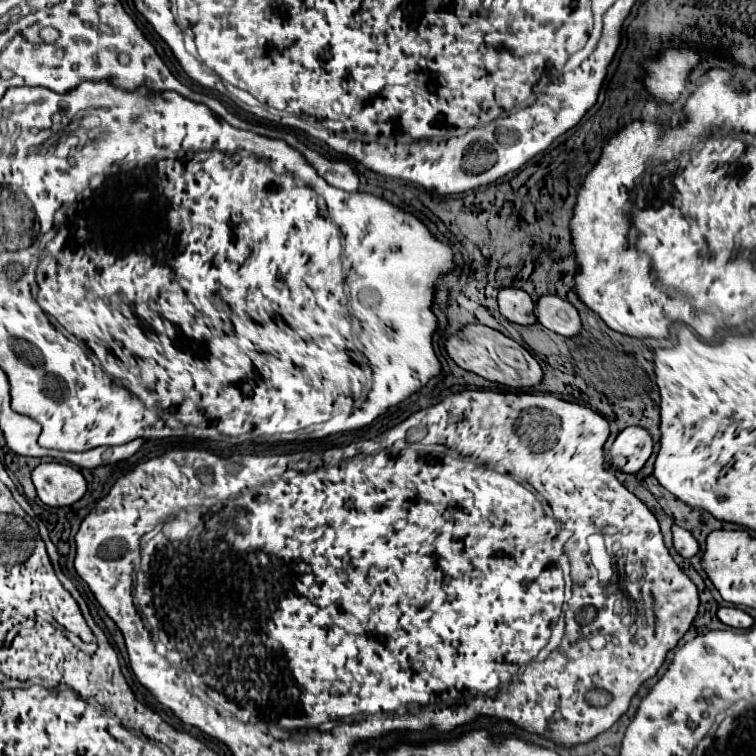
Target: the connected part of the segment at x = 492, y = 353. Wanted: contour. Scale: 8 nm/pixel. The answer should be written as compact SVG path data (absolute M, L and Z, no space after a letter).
M468 324L468 326L464 326L458 334L450 336L450 338L446 340L446 352L448 352L448 356L450 356L460 368L470 370L470 372L474 372L474 374L478 374L478 376L482 376L482 378L486 378L486 380L490 380L490 382L498 382L498 384L504 384L504 386L508 386L508 388L532 388L532 386L536 386L536 384L542 382L544 372L542 372L538 360L536 360L528 350L522 350L522 356L526 358L528 368L518 370L518 368L508 366L508 364L498 356L498 352L496 352L498 346L520 348L520 344L514 342L512 338L504 336L502 332L498 332L498 330L494 330L494 328L482 326L482 324Z

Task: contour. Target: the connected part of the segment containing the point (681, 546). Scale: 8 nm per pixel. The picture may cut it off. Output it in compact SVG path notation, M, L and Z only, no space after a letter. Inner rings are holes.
M672 526L672 534L674 534L674 548L682 558L690 560L692 556L696 556L700 552L700 544L688 530L684 530L680 526Z

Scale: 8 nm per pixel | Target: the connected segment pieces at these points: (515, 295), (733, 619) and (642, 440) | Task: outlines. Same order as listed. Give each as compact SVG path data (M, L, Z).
M504 288L498 294L498 306L504 318L510 322L522 324L522 326L532 326L538 322L534 314L534 300L530 298L528 292L520 288Z
M724 606L718 610L718 618L726 624L726 626L732 626L732 628L750 628L754 624L752 616L736 606Z
M630 426L624 432L620 432L616 442L612 444L610 462L620 472L636 474L652 456L652 450L652 436L640 426Z

